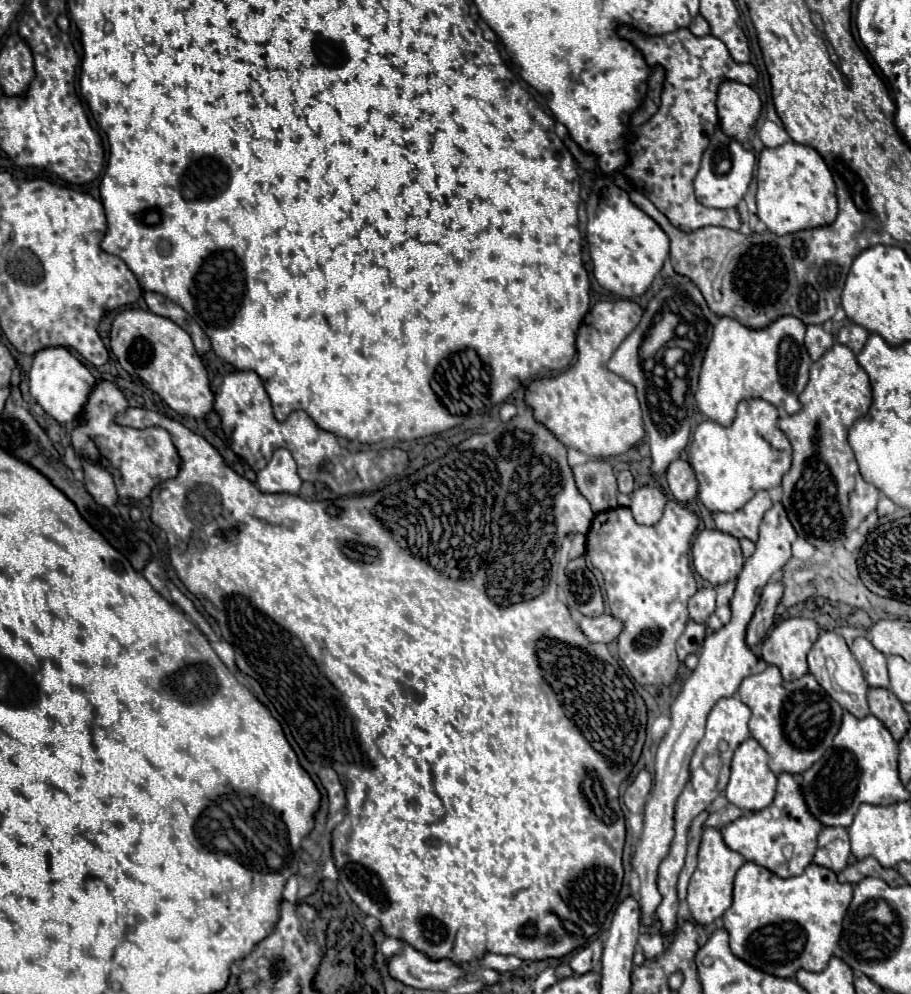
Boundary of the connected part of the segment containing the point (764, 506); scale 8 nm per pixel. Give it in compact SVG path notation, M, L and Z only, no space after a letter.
M759 490L741 510L731 512L731 514L723 514L717 512L713 516L717 530L731 534L735 538L749 538L753 542L757 542L757 532L759 532L759 524L763 520L763 514L773 506L771 496L767 490Z

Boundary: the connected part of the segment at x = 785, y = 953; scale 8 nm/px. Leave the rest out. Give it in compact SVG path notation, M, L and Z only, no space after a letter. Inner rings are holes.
M745 862L735 876L733 904L721 916L733 954L779 978L793 978L799 966L821 972L839 944L851 892L851 884L841 884L835 872L817 864L809 864L801 876L779 878L763 866Z

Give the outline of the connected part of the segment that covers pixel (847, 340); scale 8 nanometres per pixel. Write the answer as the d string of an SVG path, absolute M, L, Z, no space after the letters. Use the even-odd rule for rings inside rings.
M853 322L845 324L841 330L839 330L839 336L837 336L837 342L849 346L853 350L853 354L859 354L861 348L865 346L869 338L869 330L865 330L863 326L857 326Z

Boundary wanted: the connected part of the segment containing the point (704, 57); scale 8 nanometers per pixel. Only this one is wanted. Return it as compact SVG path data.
M621 24L617 32L643 54L651 68L661 66L665 70L659 110L655 116L651 116L651 120L631 132L633 138L625 144L629 162L625 168L621 168L621 174L627 178L633 190L647 196L671 220L671 224L683 232L693 232L701 226L725 226L739 230L741 222L735 208L717 210L707 208L695 200L693 178L699 170L703 150L709 146L709 138L719 126L717 88L725 80L755 86L755 68L751 64L735 64L725 44L715 40L711 34L697 38L691 36L687 28L679 28L677 32L663 36L647 36L629 24Z

